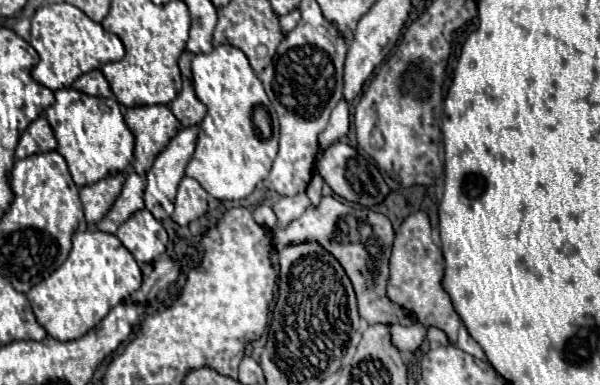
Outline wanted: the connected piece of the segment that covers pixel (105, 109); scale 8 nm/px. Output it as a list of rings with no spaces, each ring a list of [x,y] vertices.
[[[74,88],[56,90],[56,102],[46,110],[46,118],[58,140],[58,152],[64,156],[74,184],[88,186],[106,176],[126,172],[134,160],[134,136],[128,130],[120,106],[114,98],[96,98]]]

